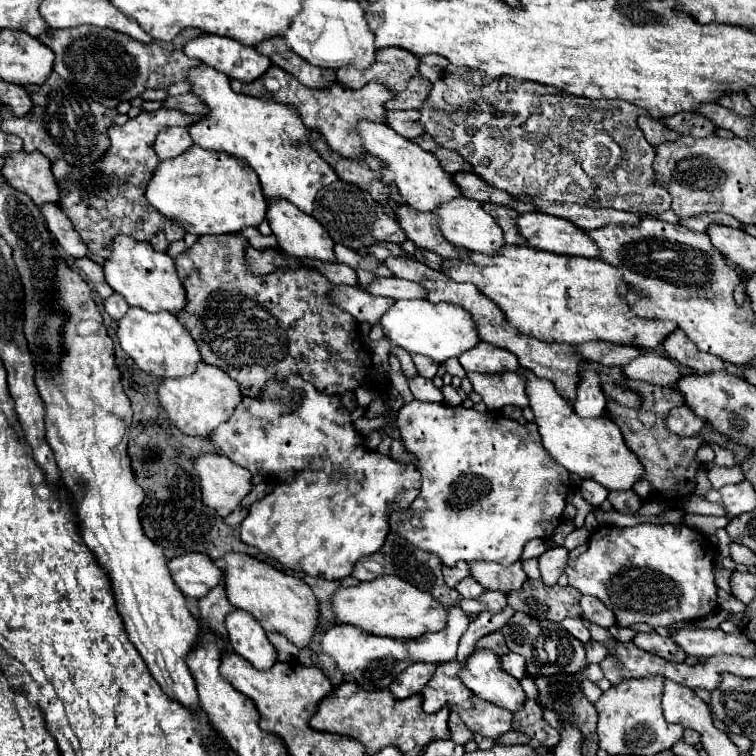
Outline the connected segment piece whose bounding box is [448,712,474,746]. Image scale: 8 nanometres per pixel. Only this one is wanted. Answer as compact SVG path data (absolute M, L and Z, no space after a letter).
M450 712L450 722L448 722L448 728L450 728L450 740L456 742L456 744L466 744L474 738L472 730L460 720L460 716L456 712Z

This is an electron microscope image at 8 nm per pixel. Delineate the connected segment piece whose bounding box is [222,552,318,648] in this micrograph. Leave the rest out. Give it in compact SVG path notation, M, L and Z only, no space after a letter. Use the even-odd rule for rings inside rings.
M238 552L224 554L222 568L224 568L226 594L234 608L250 612L266 632L284 634L298 648L310 642L316 628L318 610L316 610L316 598L308 584L304 584L300 578L294 578L290 574L272 568L266 562L260 562L252 556Z

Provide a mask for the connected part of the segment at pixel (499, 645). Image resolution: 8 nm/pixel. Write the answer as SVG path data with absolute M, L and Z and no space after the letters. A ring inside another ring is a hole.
M496 630L496 632L492 632L492 634L484 636L484 638L480 638L480 640L476 642L476 648L488 648L488 650L492 650L492 652L500 654L500 656L510 652L510 650L508 650L508 646L506 646L504 634L502 634L500 630Z

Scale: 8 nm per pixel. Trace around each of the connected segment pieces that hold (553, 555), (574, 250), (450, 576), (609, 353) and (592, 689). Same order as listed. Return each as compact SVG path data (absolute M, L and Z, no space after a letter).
M554 546L548 548L540 558L540 572L542 572L542 582L546 586L552 586L558 582L558 578L564 574L566 564L568 564L568 550L564 546Z
M524 212L516 220L516 228L526 240L526 246L536 250L584 258L598 258L600 254L598 246L588 240L584 230L564 218L544 212Z
M458 562L458 564L452 566L452 568L444 566L444 568L442 568L442 574L444 574L446 584L448 584L450 588L456 588L456 584L458 584L460 580L464 580L466 576L470 576L470 568L468 568L466 562Z
M582 342L574 346L580 358L584 360L596 360L604 366L622 366L624 362L630 362L640 354L640 348L636 346L624 346L624 344L612 344L612 342Z
M582 680L582 688L584 688L584 696L588 698L588 702L596 702L598 700L598 696L602 694L602 690L594 684L594 682L590 682L590 680Z

